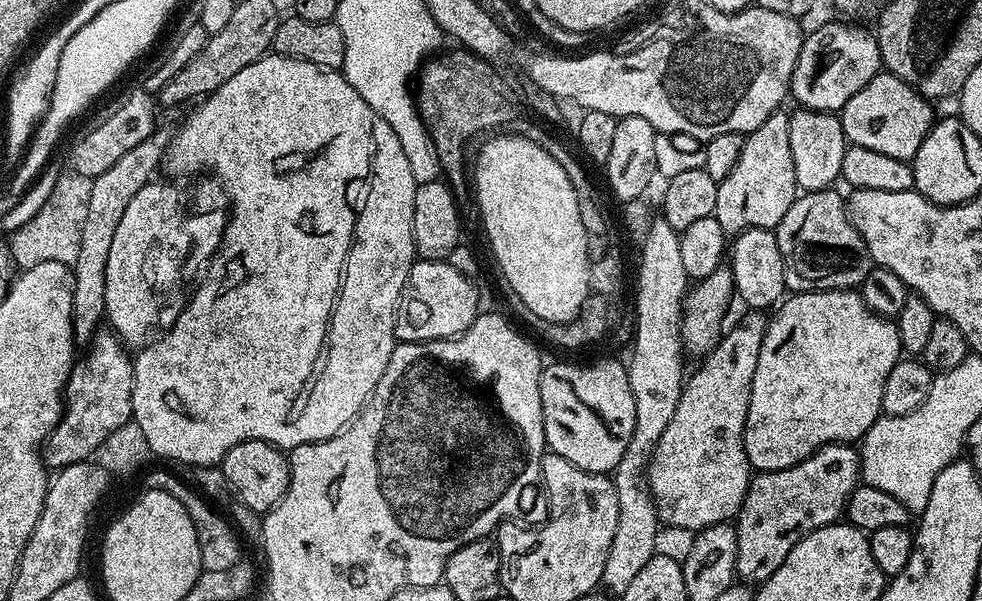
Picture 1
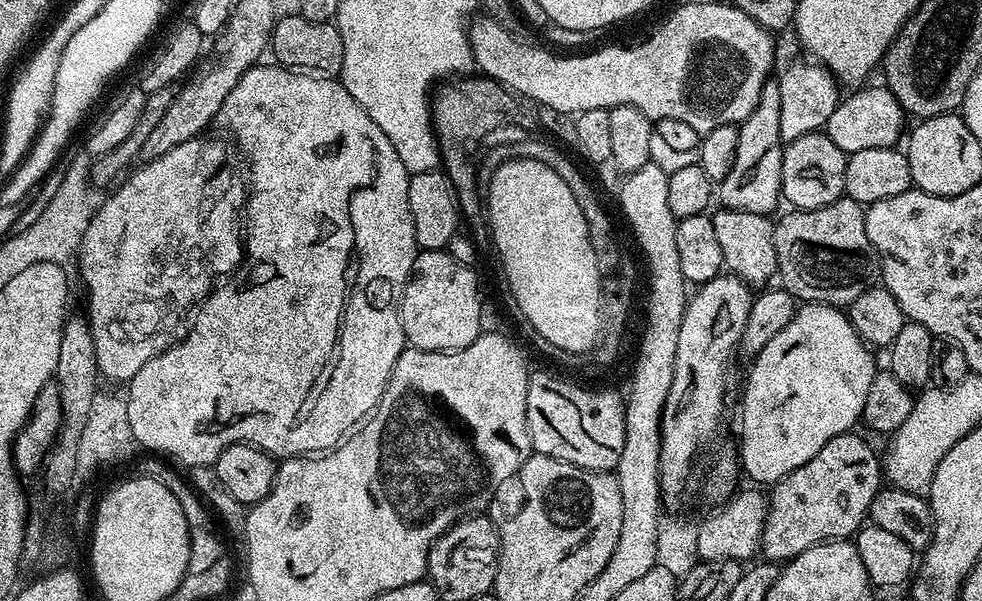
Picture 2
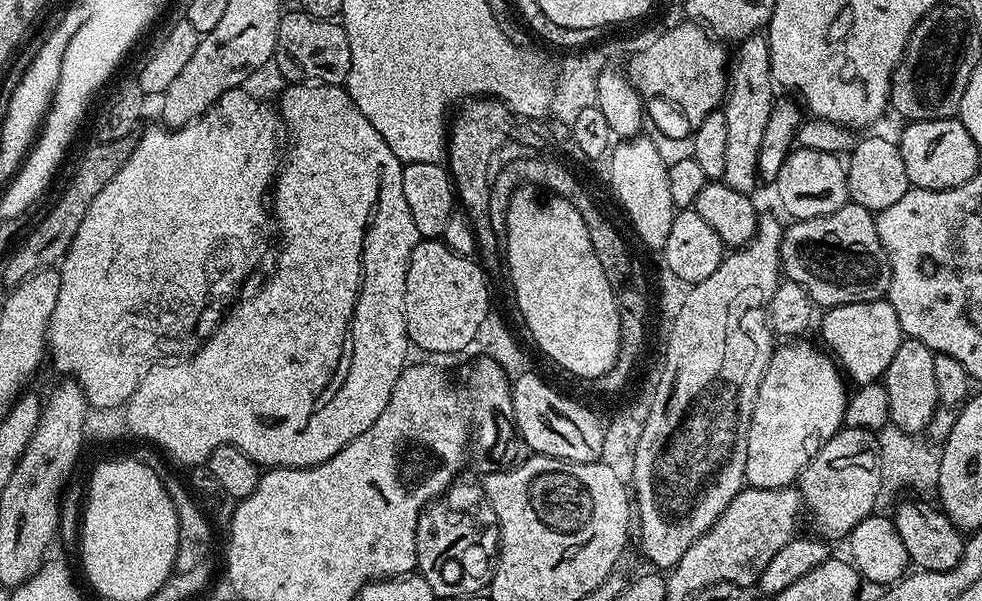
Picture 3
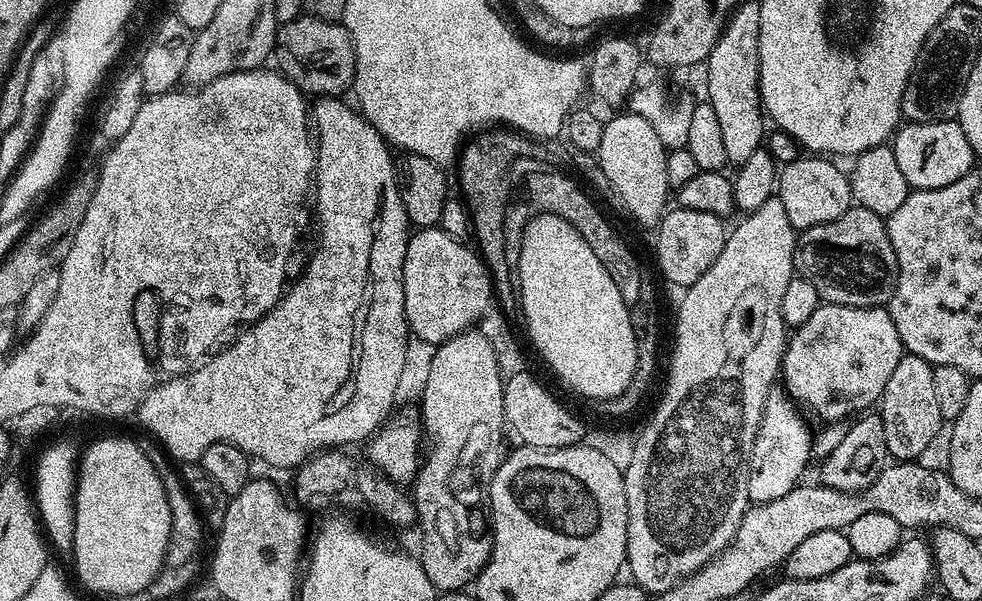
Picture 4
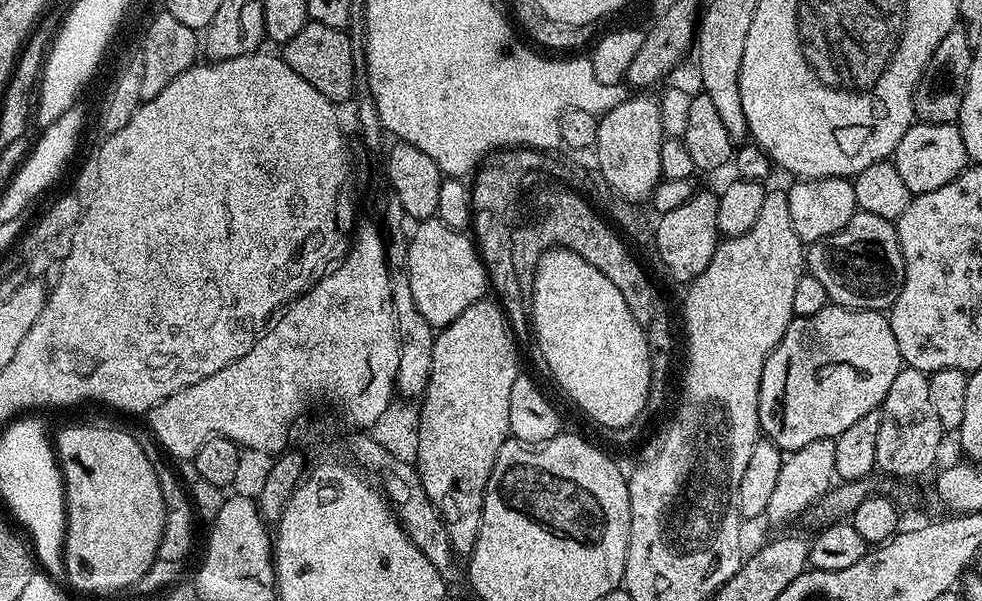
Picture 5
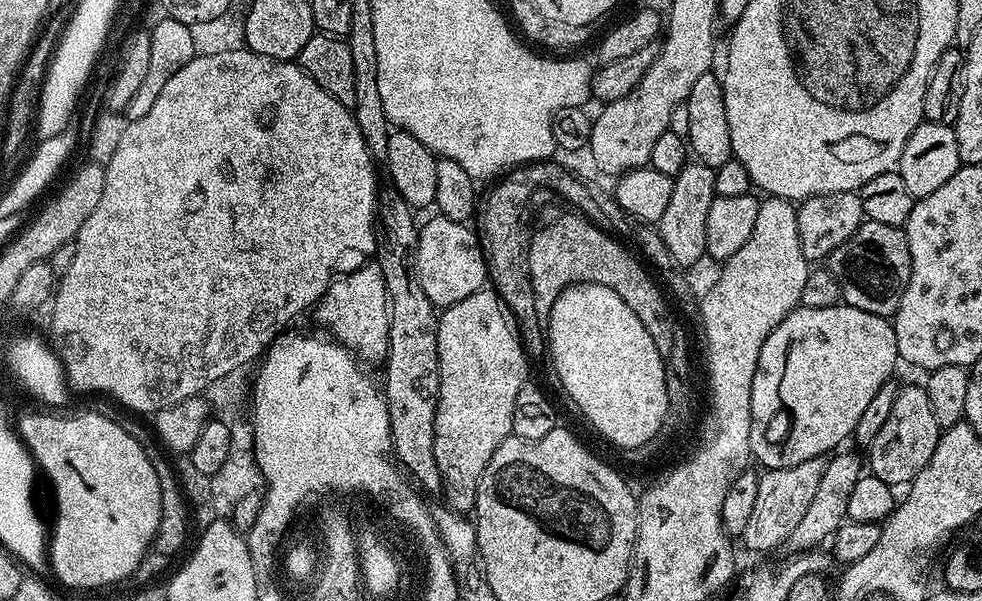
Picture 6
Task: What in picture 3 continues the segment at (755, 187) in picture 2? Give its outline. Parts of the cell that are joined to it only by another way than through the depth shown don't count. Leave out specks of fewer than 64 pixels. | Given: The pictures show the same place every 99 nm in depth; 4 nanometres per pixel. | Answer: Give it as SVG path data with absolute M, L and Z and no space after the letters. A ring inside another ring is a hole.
M748 34L739 41L740 53L735 53L734 63L730 68L730 91L722 105L726 118L726 170L723 183L739 192L751 193L758 184L758 156L762 150L762 133L774 103L772 88L772 55L768 37L764 34Z

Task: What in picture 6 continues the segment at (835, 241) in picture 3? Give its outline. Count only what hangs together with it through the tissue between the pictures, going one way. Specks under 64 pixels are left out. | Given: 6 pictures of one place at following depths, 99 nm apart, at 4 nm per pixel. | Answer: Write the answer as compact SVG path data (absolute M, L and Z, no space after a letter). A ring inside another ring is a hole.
M865 219L858 230L838 250L827 257L827 267L838 278L843 303L870 314L885 318L895 317L910 282L910 246L904 237L903 228L886 226L882 222Z

